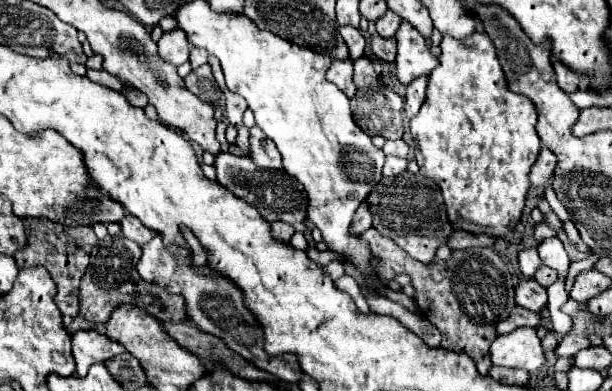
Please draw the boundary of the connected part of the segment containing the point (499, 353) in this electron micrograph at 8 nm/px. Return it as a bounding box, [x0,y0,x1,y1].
[491,328,545,372]

